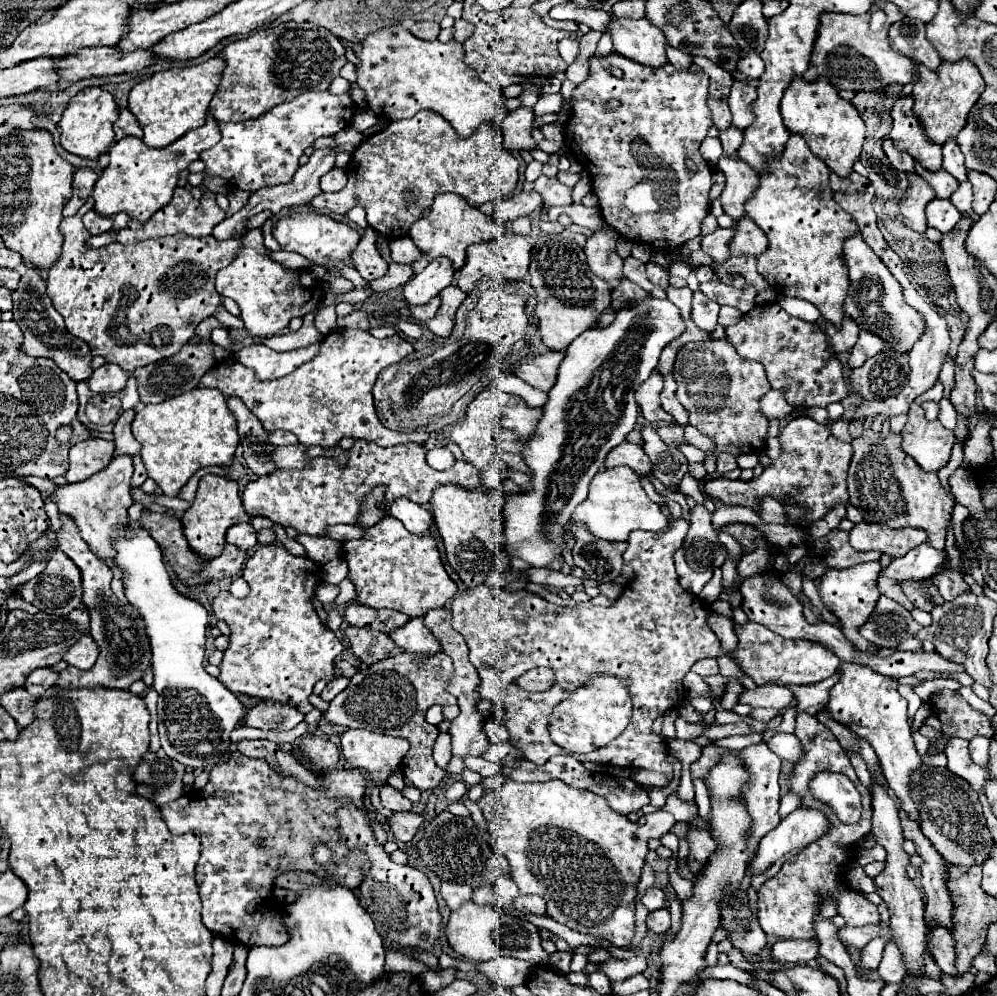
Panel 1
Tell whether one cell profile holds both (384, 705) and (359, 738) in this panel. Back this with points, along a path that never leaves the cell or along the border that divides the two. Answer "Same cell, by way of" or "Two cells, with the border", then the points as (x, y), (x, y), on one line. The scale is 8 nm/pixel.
Two cells, with the border (349, 729), (367, 729), (367, 731), (372, 731), (373, 733), (408, 739), (411, 742), (411, 746), (405, 758), (405, 763), (402, 764), (400, 770)

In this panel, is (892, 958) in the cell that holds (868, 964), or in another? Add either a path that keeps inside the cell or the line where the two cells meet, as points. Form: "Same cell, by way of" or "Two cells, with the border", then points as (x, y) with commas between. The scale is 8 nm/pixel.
Two cells, with the border (877, 970), (879, 968), (879, 965), (881, 964), (881, 959), (883, 958), (883, 953), (885, 947), (887, 946), (889, 937)

